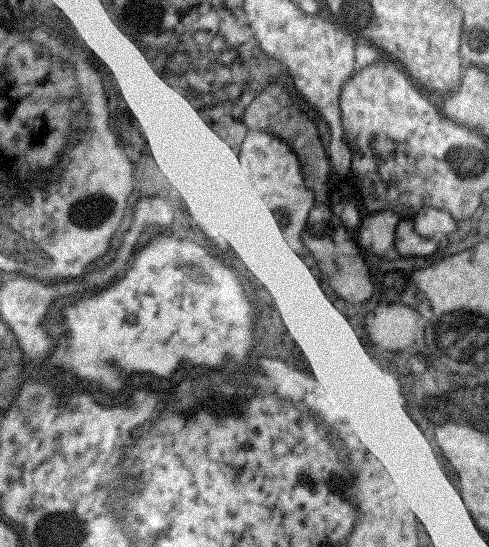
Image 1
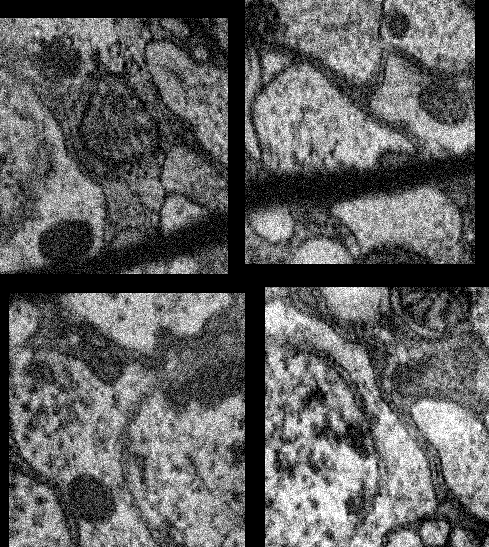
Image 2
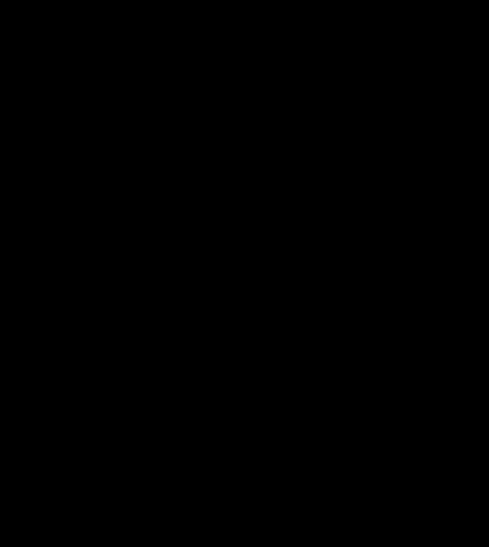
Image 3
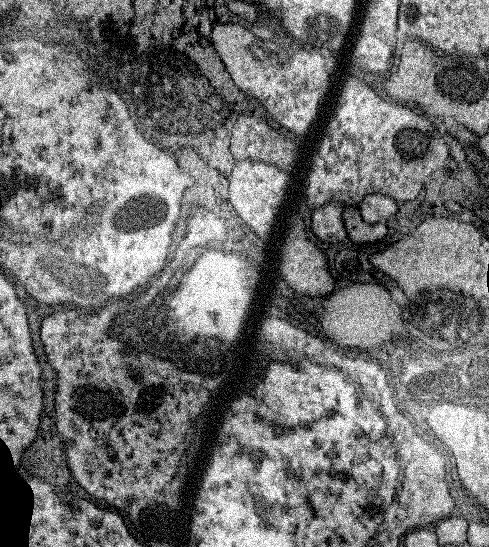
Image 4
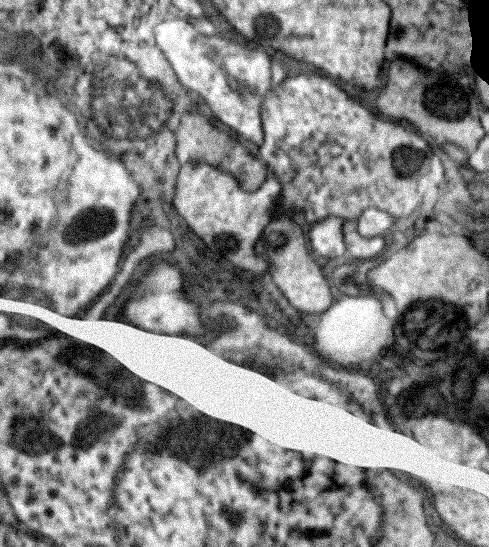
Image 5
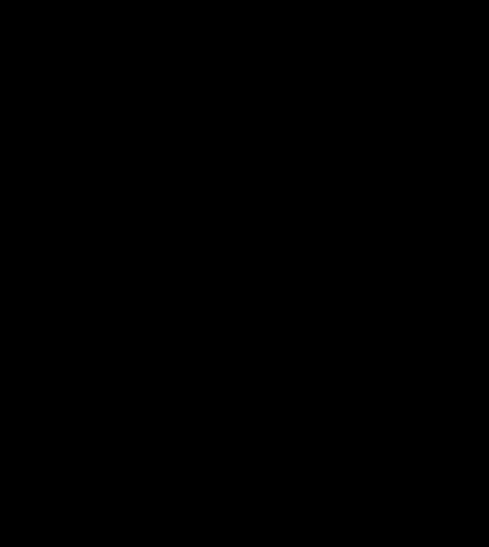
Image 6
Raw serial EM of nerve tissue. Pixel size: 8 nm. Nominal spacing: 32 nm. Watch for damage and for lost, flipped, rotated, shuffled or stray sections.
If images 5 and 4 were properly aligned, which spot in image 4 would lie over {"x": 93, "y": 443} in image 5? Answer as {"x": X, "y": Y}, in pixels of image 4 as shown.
{"x": 156, "y": 406}

